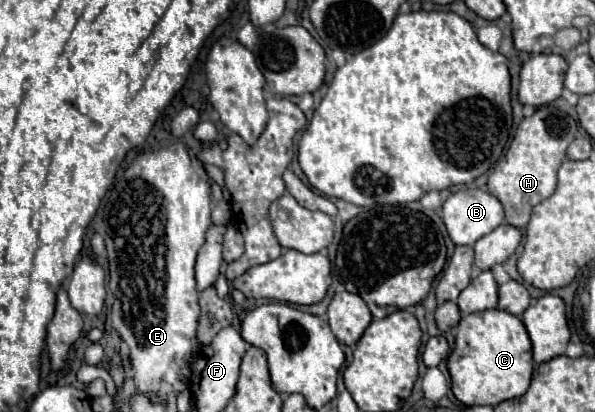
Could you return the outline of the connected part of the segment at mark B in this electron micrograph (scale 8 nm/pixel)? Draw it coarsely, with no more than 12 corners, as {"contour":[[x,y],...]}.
{"contour":[[488,190],[454,192],[442,206],[454,244],[474,244],[504,222]]}

